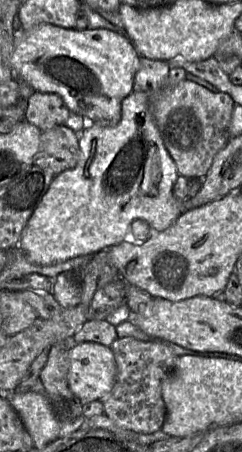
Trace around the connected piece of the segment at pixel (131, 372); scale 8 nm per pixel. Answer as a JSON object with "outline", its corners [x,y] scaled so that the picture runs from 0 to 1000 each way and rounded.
{"outline":[[[550,746],[483,748],[455,765],[483,808],[483,832],[459,867],[421,885],[430,916],[488,945],[566,958],[624,960],[665,951],[686,923],[686,898],[669,878],[669,847],[719,814],[740,788],[665,754],[587,754]]]}

